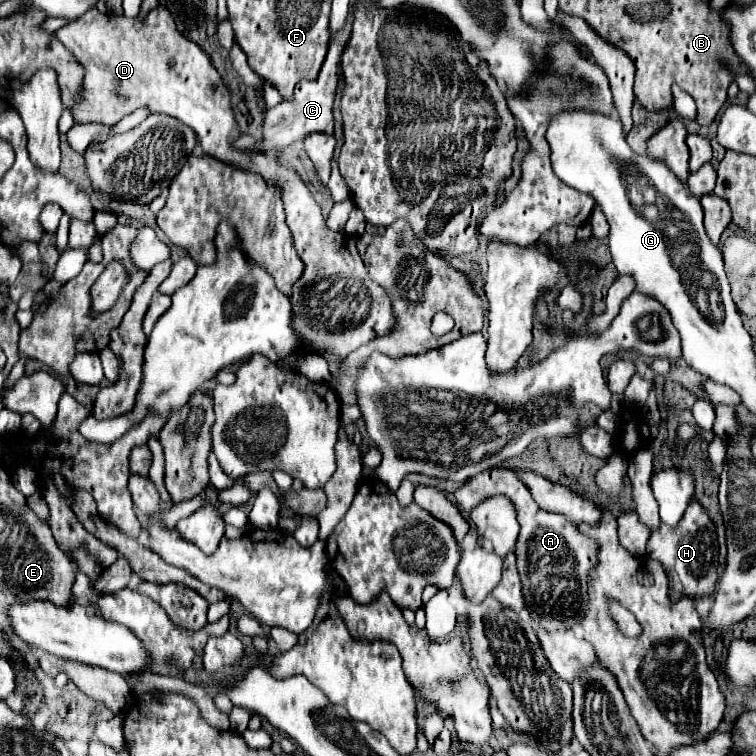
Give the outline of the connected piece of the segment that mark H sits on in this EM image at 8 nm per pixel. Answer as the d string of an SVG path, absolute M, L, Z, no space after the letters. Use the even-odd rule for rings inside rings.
M691 500L677 528L661 524L659 530L651 532L651 538L647 542L647 556L659 560L665 566L665 572L669 576L669 598L705 598L715 592L715 584L719 578L717 536L707 510L697 500Z

